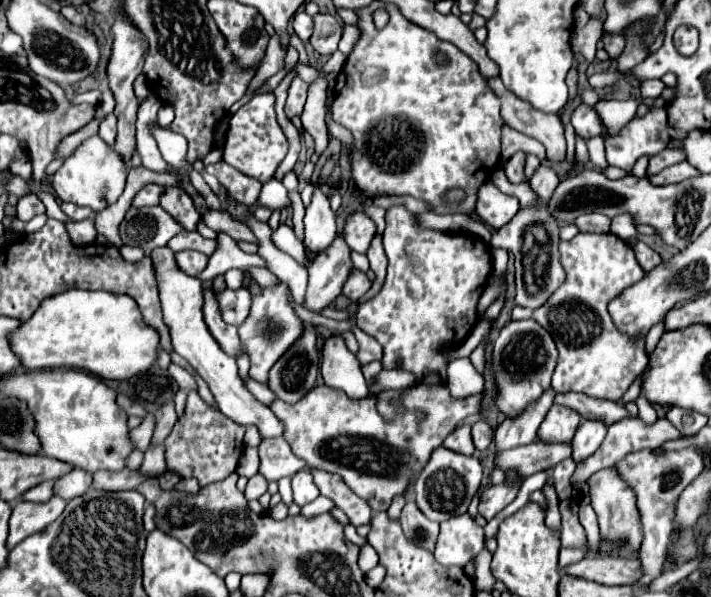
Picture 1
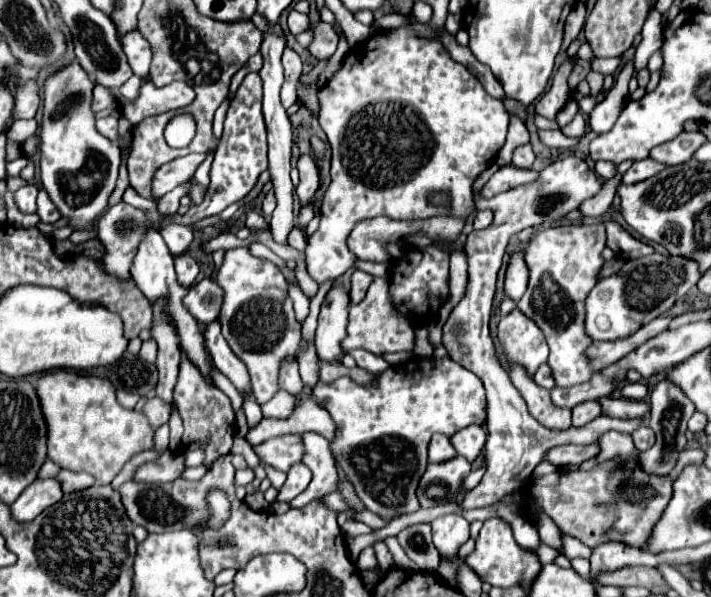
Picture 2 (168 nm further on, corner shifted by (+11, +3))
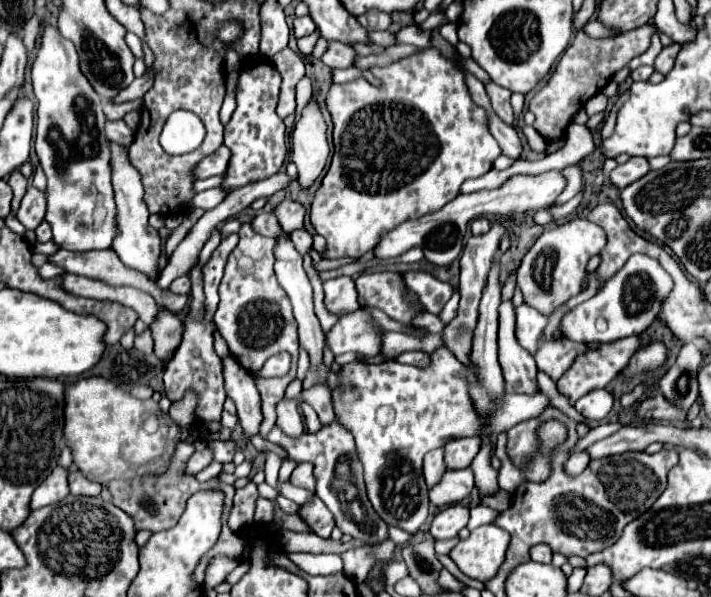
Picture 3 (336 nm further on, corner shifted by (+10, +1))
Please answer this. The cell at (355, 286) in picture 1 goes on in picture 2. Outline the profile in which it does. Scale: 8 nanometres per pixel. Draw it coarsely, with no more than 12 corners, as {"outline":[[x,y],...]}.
{"outline":[[364,271],[352,273],[350,301],[364,299],[372,277]]}

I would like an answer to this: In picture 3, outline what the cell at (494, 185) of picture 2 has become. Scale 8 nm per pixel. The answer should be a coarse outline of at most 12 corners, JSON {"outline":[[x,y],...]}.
{"outline":[[559,171],[513,175],[499,189],[457,195],[401,223],[375,247],[381,259],[421,247],[433,265],[463,249],[481,215],[549,209]]}

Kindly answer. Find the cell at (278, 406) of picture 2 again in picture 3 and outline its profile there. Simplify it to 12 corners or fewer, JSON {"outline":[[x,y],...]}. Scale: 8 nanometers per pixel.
{"outline":[[283,399],[277,405],[277,425],[289,437],[305,433],[297,401]]}

